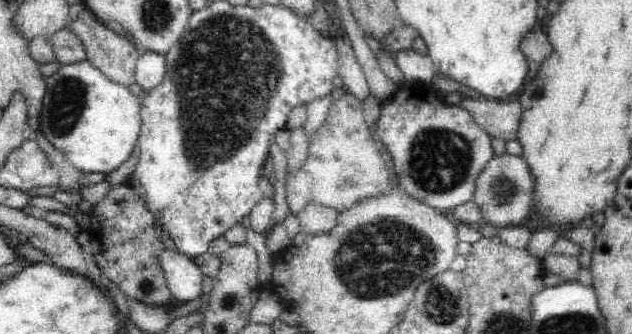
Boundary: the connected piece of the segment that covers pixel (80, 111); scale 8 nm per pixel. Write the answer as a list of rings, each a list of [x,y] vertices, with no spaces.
[[[89,61],[62,65],[56,74],[44,80],[46,89],[38,116],[39,131],[78,170],[107,175],[124,164],[138,149],[142,130],[140,99],[135,98],[128,87],[112,82]]]

